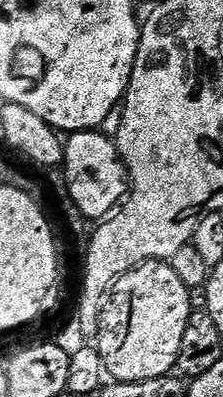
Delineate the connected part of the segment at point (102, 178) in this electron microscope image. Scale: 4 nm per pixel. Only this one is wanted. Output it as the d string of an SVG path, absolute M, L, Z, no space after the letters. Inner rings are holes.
M103 131L70 134L63 146L61 170L68 181L69 201L79 207L87 219L103 219L114 214L128 196L127 166L119 158L119 149L114 140L110 136L106 137Z

